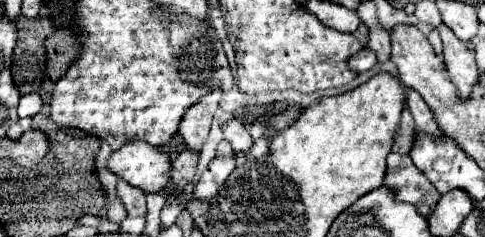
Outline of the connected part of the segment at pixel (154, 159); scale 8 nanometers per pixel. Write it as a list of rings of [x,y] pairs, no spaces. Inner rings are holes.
[[[133,140],[123,144],[119,150],[111,152],[107,168],[145,192],[163,192],[165,182],[169,182],[169,156],[157,148]]]

